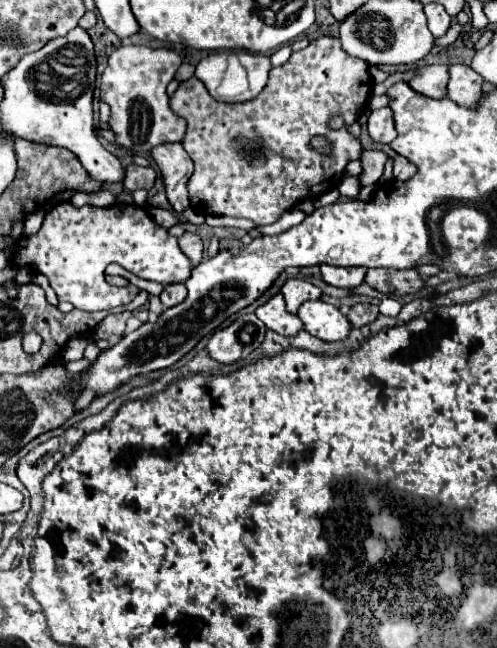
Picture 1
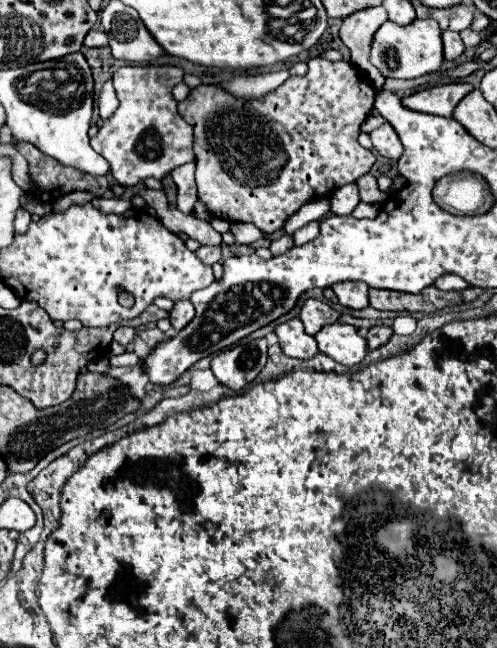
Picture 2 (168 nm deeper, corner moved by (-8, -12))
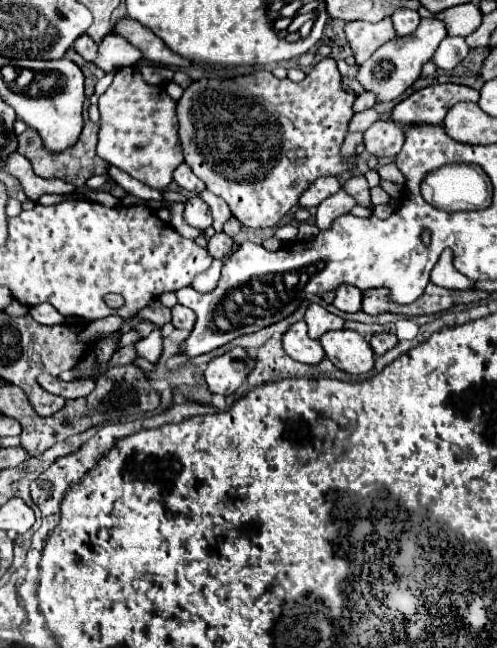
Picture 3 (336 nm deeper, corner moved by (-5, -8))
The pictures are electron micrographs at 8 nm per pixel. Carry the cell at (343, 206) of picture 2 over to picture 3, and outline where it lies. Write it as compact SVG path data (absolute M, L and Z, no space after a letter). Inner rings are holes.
M339 190L337 194L325 198L319 206L317 206L317 216L315 216L315 226L319 230L327 230L331 228L333 220L347 214L349 208L355 206L355 200L345 192L345 190Z

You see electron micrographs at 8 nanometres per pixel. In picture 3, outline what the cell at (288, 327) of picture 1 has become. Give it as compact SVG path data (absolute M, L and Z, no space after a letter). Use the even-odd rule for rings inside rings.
M301 320L297 324L293 324L285 334L283 334L283 348L285 352L303 364L319 364L325 356L319 340L311 340L307 336L307 324Z

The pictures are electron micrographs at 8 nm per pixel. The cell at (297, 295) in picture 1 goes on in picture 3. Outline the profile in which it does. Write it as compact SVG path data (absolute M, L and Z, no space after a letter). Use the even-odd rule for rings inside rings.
M311 304L311 306L307 308L305 322L307 322L307 326L309 326L309 336L315 338L315 340L319 340L319 338L321 338L325 332L329 332L329 330L341 330L343 324L345 324L343 318L327 312L327 310L325 310L323 306L319 306L319 304Z

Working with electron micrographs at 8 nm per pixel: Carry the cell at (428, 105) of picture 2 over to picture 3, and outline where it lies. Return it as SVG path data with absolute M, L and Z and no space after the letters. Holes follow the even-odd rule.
M433 84L413 92L399 102L391 114L391 120L399 126L413 124L441 124L447 110L459 102L477 102L479 92L459 84Z

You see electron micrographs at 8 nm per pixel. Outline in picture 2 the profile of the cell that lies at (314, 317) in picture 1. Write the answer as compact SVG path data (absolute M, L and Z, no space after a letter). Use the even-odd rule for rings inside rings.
M340 322L328 324L314 338L318 342L320 352L324 352L326 356L334 358L344 366L358 364L368 352L366 340L350 324L340 324Z

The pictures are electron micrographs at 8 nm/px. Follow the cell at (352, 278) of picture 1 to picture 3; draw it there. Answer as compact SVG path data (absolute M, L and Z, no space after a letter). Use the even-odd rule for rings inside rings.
M343 284L335 290L335 302L333 304L341 312L359 312L361 310L361 300L363 300L361 290Z

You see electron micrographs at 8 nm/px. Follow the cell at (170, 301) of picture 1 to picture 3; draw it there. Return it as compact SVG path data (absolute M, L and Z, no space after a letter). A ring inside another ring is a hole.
M177 304L173 308L173 326L191 332L193 324L195 324L195 312L189 310L189 308L185 308L185 306L181 306L181 304Z

